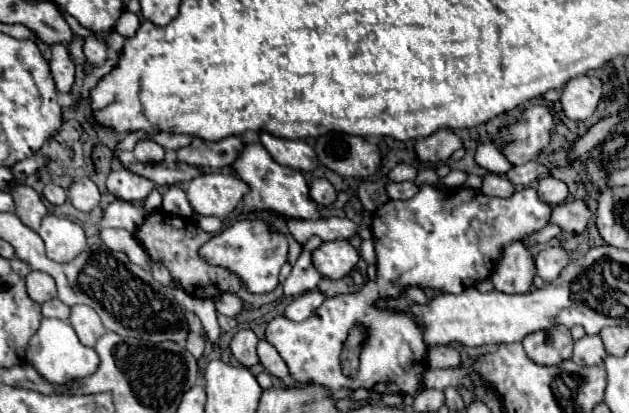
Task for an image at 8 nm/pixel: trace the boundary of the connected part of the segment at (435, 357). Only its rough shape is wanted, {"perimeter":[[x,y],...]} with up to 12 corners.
{"perimeter":[[452,346],[428,350],[430,368],[460,366],[460,354]]}

